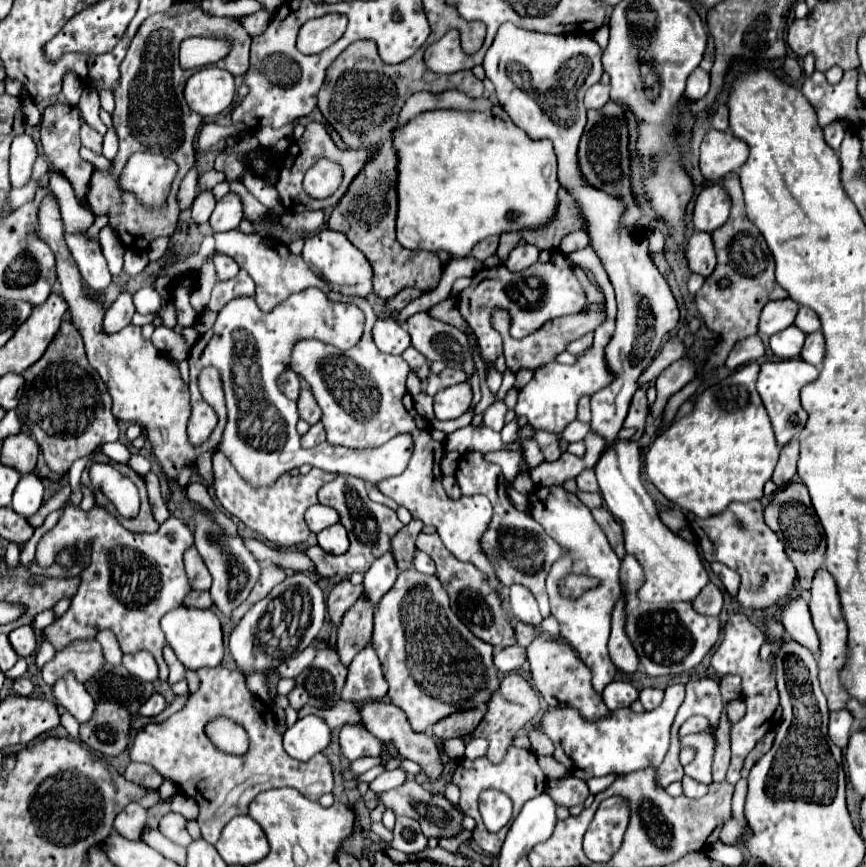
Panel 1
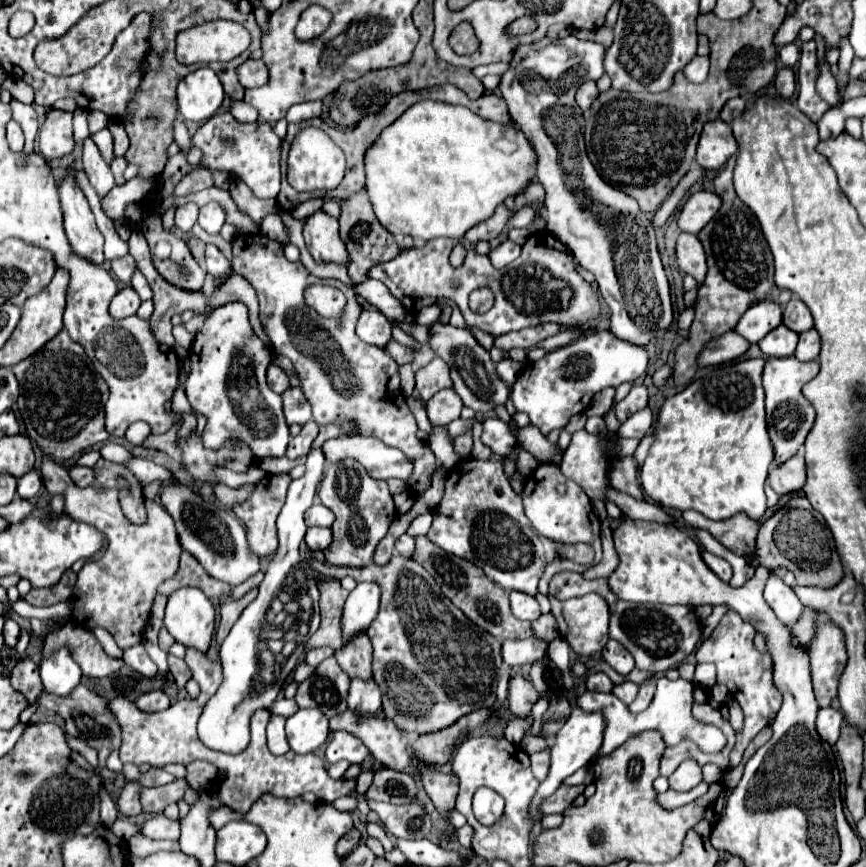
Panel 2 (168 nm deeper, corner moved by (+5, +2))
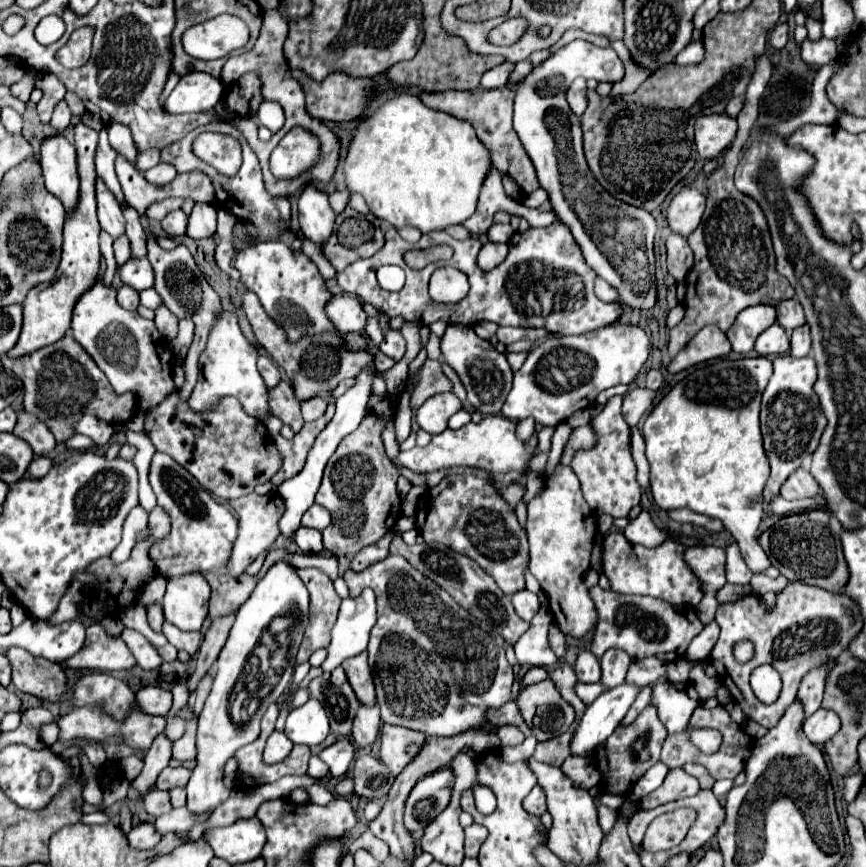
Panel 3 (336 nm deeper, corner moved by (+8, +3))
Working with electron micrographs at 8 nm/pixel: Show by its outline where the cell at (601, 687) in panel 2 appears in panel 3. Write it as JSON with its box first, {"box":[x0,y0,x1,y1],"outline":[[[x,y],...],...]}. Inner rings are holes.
{"box":[574,651,600,683],"outline":[[[582,651],[576,659],[576,665],[574,665],[574,671],[576,671],[576,677],[578,681],[582,683],[598,683],[600,681],[600,663],[596,659],[596,655],[592,655],[590,651]]]}

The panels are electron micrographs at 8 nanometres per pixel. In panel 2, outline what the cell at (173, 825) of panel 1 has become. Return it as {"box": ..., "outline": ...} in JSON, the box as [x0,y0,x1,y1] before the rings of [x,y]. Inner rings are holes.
{"box":[141,814,179,840],"outline":[[[163,814],[149,818],[143,828],[141,834],[145,834],[147,838],[153,840],[177,840],[179,838],[179,822],[177,820],[169,820]]]}

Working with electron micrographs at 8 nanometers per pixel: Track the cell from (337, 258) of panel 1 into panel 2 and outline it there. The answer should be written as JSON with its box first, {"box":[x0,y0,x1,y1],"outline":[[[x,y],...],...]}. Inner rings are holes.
{"box":[303,210,347,264],"outline":[[[323,210],[313,212],[305,222],[303,236],[311,256],[317,262],[347,264],[347,250],[339,238],[337,218],[325,214]]]}

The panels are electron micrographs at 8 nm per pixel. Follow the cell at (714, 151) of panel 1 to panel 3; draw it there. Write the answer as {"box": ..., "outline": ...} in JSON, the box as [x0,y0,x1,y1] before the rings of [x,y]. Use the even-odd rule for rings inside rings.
{"box":[696,115,736,159],"outline":[[[706,115],[696,119],[696,149],[700,159],[716,159],[736,137],[736,119],[722,115]]]}

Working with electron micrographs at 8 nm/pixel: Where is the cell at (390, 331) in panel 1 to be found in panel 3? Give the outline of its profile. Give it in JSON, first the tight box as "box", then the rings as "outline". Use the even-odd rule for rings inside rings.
{"box":[328,295,368,333],"outline":[[[336,295],[332,303],[328,303],[328,317],[342,333],[362,333],[368,321],[362,301],[350,295]]]}

